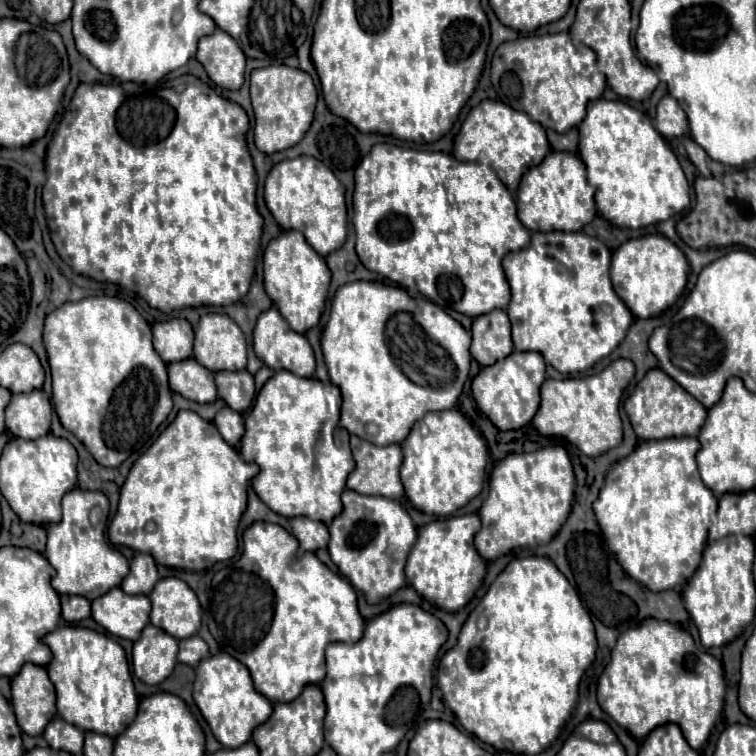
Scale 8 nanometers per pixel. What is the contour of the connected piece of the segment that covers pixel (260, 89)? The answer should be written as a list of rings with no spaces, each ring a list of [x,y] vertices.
[[[268,66],[250,74],[250,100],[254,108],[254,144],[260,152],[274,154],[304,138],[314,120],[318,94],[310,74],[290,66]]]

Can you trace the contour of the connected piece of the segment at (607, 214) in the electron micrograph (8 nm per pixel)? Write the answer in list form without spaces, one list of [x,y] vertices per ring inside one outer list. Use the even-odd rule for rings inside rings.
[[[598,100],[588,106],[588,114],[578,126],[580,130],[580,146],[578,156],[586,164],[588,184],[596,190],[596,208],[602,218],[620,228],[642,228],[662,220],[668,220],[674,214],[680,214],[686,206],[690,206],[690,186],[680,168],[676,154],[664,142],[664,138],[656,132],[650,118],[640,110],[632,108],[620,100]]]

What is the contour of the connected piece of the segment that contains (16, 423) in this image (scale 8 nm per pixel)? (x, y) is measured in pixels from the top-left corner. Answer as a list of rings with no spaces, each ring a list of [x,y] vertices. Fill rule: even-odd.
[[[42,390],[14,394],[6,408],[6,428],[18,438],[36,440],[50,432],[52,404]]]

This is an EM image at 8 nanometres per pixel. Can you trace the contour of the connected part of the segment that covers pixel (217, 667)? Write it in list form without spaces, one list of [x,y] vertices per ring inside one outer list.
[[[226,652],[208,656],[198,664],[194,702],[208,722],[212,734],[224,748],[238,748],[238,744],[246,744],[246,740],[250,740],[250,732],[258,724],[264,724],[272,712],[272,702],[254,690],[248,668]]]

